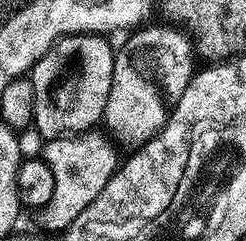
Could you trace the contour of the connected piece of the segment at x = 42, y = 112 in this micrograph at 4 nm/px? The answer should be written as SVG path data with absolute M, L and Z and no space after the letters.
M71 33L69 37L60 37L38 59L30 70L32 86L34 87L34 111L32 119L34 129L41 133L41 138L51 139L65 135L80 135L91 130L95 121L104 116L106 99L110 95L110 83L114 75L114 59L116 53L107 36L94 33Z

